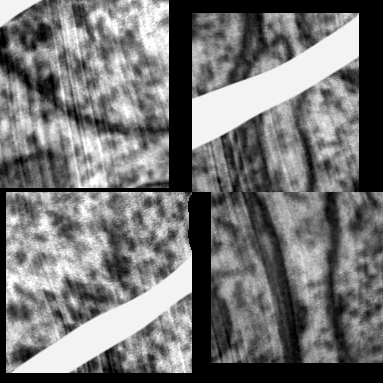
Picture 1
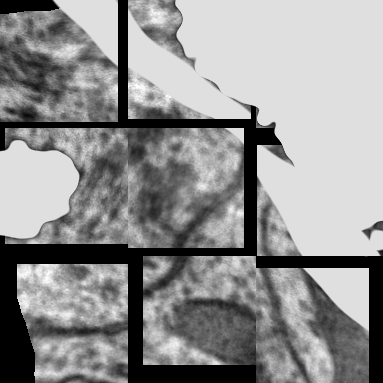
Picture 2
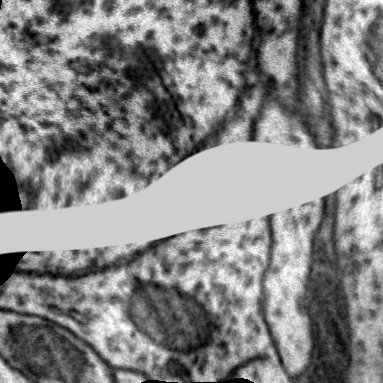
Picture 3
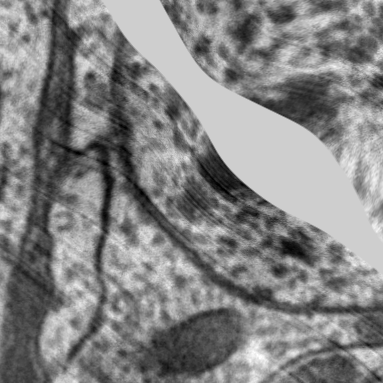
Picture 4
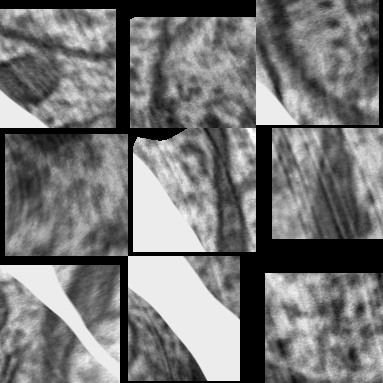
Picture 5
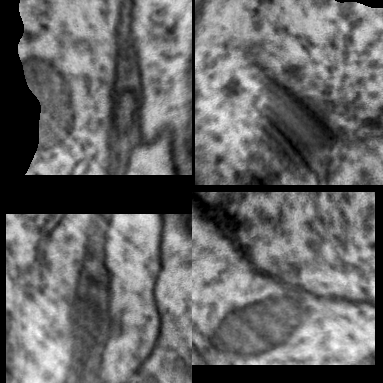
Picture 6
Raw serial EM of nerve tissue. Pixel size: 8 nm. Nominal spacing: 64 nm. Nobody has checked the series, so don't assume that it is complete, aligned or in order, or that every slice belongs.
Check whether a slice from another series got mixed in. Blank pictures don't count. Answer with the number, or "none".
none

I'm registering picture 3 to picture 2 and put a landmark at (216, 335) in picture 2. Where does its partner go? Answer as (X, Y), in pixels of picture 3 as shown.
(168, 326)

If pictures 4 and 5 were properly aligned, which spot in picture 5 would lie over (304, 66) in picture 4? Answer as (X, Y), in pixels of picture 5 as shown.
(308, 367)

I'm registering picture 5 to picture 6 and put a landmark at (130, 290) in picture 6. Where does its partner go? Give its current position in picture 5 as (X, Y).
(371, 173)

